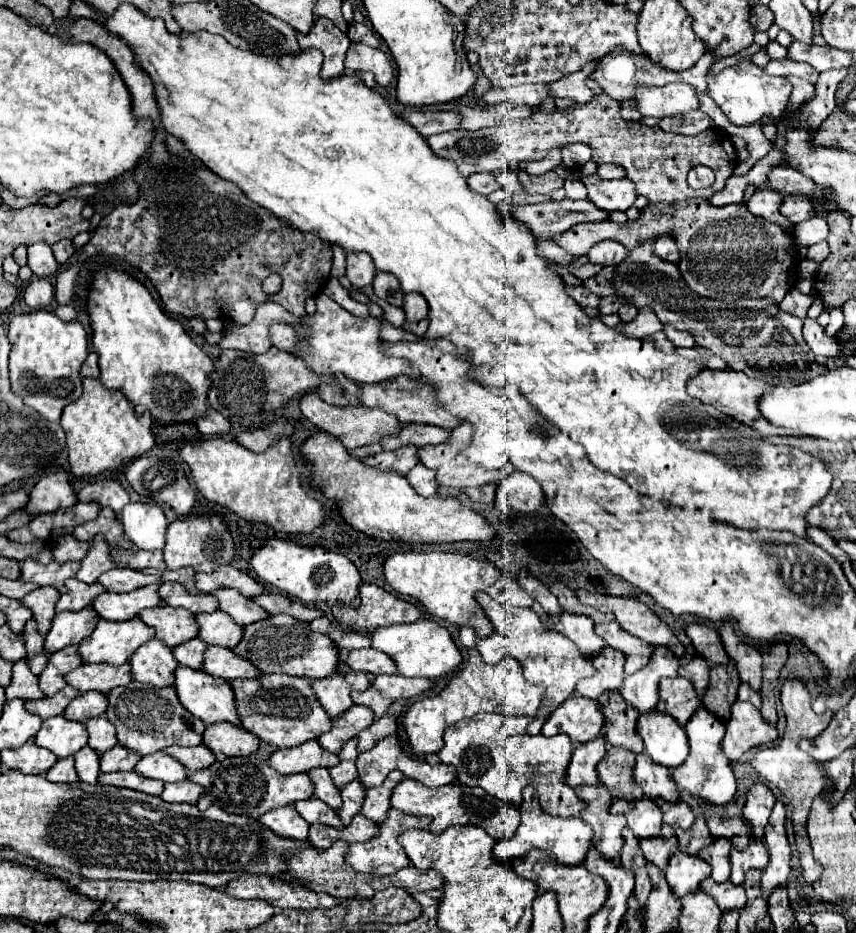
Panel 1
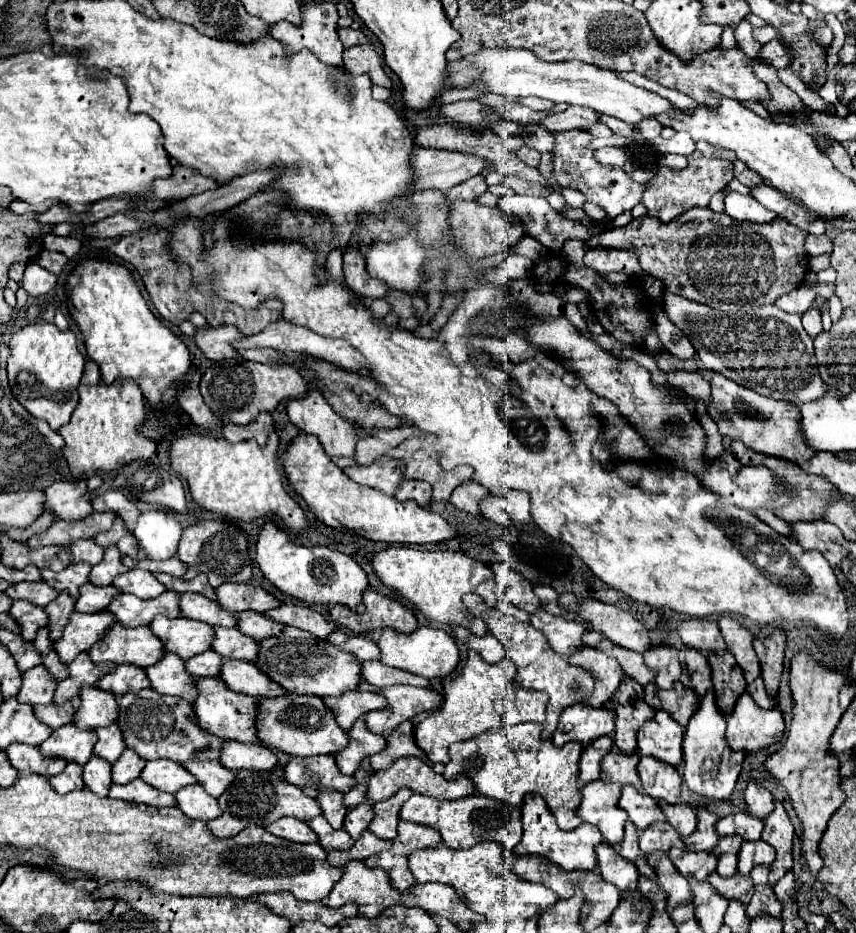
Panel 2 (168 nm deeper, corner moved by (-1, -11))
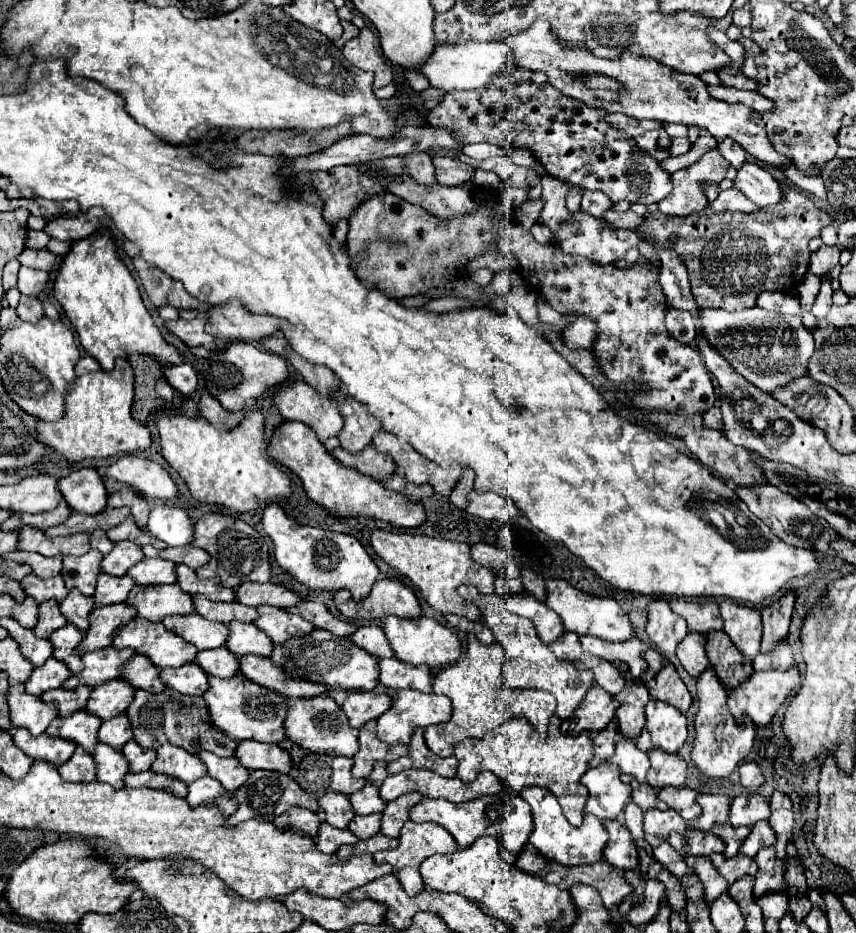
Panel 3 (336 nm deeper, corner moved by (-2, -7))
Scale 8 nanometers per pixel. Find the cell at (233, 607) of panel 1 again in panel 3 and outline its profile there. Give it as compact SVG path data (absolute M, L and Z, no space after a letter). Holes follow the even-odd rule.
M261 605L261 607L257 607L257 611L259 611L259 619L253 621L253 623L261 631L265 631L275 645L281 645L281 643L285 643L287 639L293 639L293 637L309 635L315 629L313 623L309 623L309 621L301 619L299 615L293 615L285 609Z

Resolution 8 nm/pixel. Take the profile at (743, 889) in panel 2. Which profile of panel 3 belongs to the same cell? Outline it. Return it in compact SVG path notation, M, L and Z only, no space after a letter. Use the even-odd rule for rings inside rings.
M713 853L711 855L711 861L713 865L717 867L717 871L729 881L729 883L735 883L737 879L745 877L745 875L755 875L757 873L757 865L751 857L745 857L743 853L737 853L735 857L727 859L725 855L721 853Z

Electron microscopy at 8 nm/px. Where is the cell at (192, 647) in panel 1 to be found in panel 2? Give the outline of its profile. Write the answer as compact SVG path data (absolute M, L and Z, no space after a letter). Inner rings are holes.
M204 651L200 655L194 655L186 661L186 671L192 677L216 677L220 671L222 657L214 651Z

